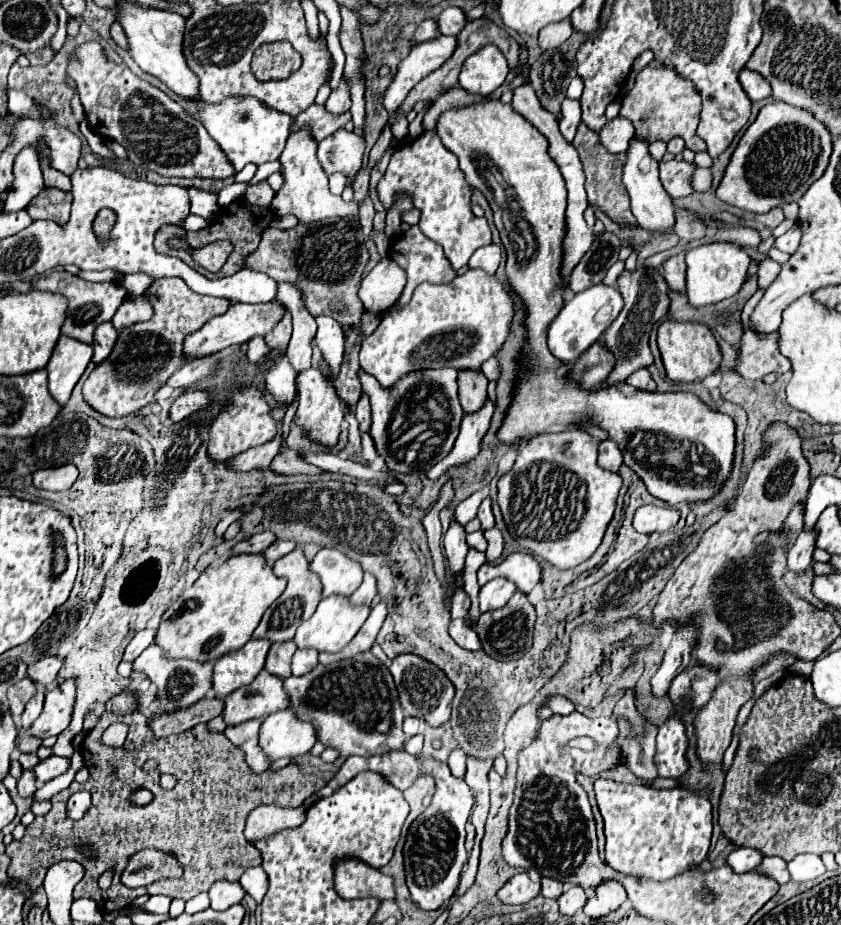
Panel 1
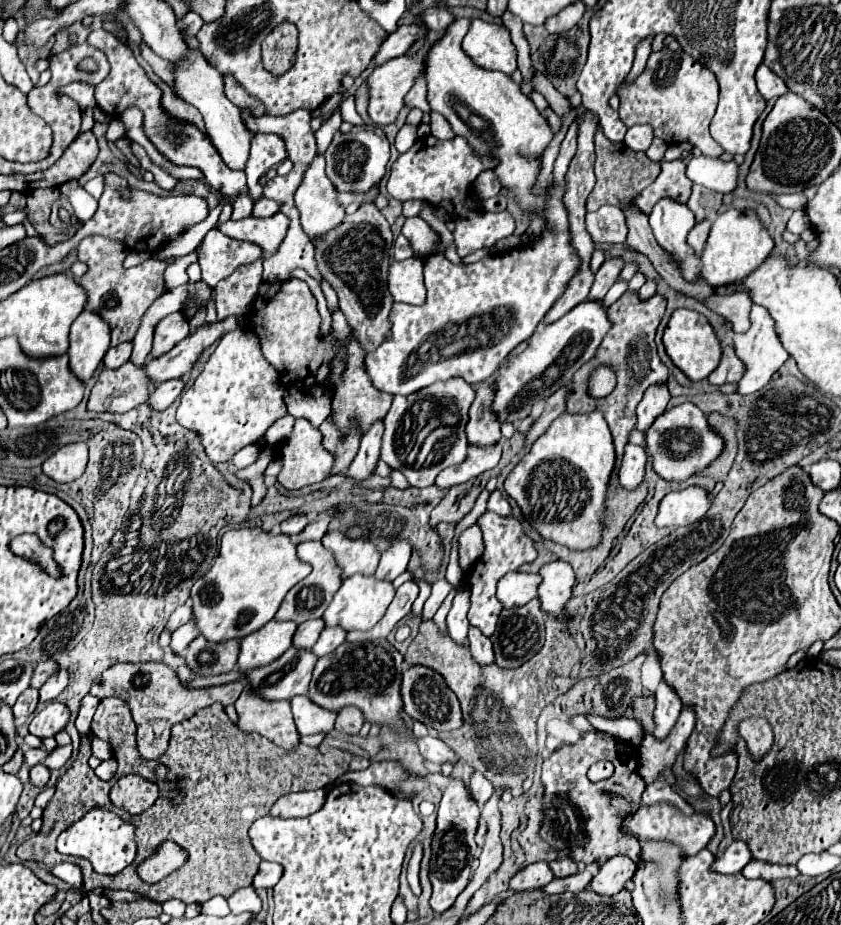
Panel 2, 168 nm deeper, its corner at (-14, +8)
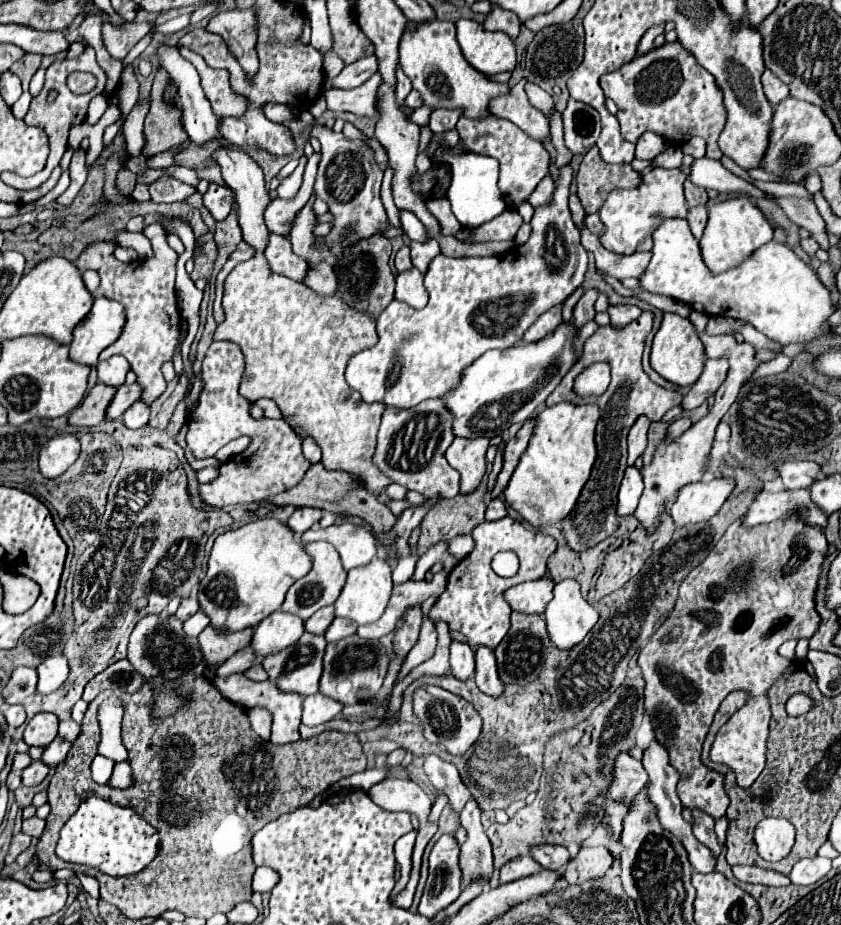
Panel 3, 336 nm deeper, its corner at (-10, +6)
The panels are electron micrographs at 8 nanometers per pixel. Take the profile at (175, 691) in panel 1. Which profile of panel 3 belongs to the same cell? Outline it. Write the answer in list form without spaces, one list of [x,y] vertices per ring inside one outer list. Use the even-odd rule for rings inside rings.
[[[206,627],[198,635],[198,645],[200,645],[200,651],[204,655],[204,665],[206,667],[222,665],[234,653],[248,647],[250,639],[252,639],[252,629],[242,629],[238,633],[222,635],[222,633],[216,633],[212,627]]]

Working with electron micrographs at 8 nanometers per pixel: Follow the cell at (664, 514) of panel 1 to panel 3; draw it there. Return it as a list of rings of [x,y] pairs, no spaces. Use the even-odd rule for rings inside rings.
[[[728,477],[712,479],[712,481],[698,481],[682,487],[674,505],[670,507],[672,521],[682,527],[690,523],[702,523],[716,515],[722,503],[734,489],[734,481]]]

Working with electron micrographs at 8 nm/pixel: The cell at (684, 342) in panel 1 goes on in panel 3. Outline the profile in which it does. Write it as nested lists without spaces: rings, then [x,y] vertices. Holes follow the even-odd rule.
[[[664,313],[662,325],[652,341],[650,363],[652,363],[654,371],[658,371],[664,379],[668,379],[680,387],[688,387],[688,385],[694,385],[698,381],[698,377],[702,375],[704,361],[706,361],[706,353],[704,353],[702,341],[696,333],[696,327],[690,323],[690,319],[680,317],[676,313]]]

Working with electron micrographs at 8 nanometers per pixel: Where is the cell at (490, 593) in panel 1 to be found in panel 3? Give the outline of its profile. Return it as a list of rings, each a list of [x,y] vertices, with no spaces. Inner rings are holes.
[[[550,579],[524,581],[524,583],[510,587],[504,593],[504,599],[510,603],[512,611],[544,613],[544,607],[552,597],[552,587],[554,587],[554,583]]]

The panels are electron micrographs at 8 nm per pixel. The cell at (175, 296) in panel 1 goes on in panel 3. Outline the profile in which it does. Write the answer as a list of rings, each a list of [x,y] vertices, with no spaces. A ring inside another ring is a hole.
[[[96,383],[86,395],[86,399],[80,403],[80,407],[70,413],[68,423],[80,427],[92,427],[102,423],[106,419],[106,407],[110,405],[110,399],[114,397],[116,389],[118,387],[110,387],[106,383]]]

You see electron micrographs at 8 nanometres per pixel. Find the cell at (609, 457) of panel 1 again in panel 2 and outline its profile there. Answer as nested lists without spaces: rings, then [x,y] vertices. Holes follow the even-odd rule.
[[[626,445],[626,453],[622,459],[622,469],[620,469],[620,485],[624,489],[636,489],[644,481],[644,469],[646,469],[646,451],[636,445]]]

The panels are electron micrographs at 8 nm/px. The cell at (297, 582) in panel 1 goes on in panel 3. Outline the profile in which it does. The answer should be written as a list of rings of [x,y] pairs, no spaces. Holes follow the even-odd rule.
[[[324,541],[306,543],[306,545],[304,545],[304,551],[312,557],[314,567],[312,567],[312,571],[310,571],[306,577],[298,579],[298,581],[288,589],[286,601],[284,601],[284,605],[282,605],[282,611],[300,615],[300,619],[306,621],[306,619],[312,617],[318,609],[322,609],[322,607],[326,607],[326,605],[334,605],[336,597],[340,595],[340,591],[342,591],[342,587],[344,587],[344,583],[346,583],[346,571],[344,571],[342,563],[340,563],[338,551],[336,551],[330,543],[324,543]]]

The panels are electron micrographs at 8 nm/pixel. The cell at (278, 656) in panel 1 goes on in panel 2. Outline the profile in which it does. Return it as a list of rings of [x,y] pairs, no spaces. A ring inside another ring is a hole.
[[[310,619],[310,621],[300,623],[296,629],[296,635],[294,635],[294,647],[298,647],[298,649],[314,647],[322,629],[324,629],[324,619]]]

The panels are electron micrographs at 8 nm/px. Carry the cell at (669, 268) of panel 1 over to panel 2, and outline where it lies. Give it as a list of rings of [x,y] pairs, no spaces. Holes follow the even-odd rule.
[[[704,219],[704,221],[698,221],[692,231],[688,233],[688,245],[694,247],[694,251],[698,251],[702,255],[702,249],[704,249],[704,243],[708,239],[708,233],[710,233],[710,225],[712,221],[710,219]]]

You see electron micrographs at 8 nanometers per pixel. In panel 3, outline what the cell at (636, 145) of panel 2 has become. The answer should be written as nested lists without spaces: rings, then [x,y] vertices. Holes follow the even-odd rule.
[[[642,133],[640,139],[636,141],[636,157],[638,159],[654,159],[656,155],[660,155],[666,149],[666,141],[664,137],[656,135],[656,133]]]

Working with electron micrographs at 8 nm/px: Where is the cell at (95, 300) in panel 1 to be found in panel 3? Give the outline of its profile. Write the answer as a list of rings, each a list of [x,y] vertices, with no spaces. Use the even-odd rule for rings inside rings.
[[[158,223],[148,226],[144,233],[147,233],[153,245],[154,255],[150,259],[142,259],[140,263],[136,261],[122,263],[114,257],[112,241],[94,241],[82,251],[82,255],[76,261],[76,267],[80,271],[86,271],[86,269],[98,271],[102,295],[122,303],[126,311],[126,325],[122,329],[122,335],[114,341],[114,345],[102,351],[100,359],[108,359],[112,355],[126,357],[130,367],[138,375],[138,383],[144,387],[144,393],[140,399],[144,403],[152,403],[166,387],[160,367],[164,361],[172,361],[174,349],[178,345],[180,313],[178,313],[176,291],[174,291],[178,253],[168,247],[166,233]]]

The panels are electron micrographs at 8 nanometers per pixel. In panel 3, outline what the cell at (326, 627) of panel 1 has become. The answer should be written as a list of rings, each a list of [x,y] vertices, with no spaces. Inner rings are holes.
[[[374,559],[368,565],[358,567],[358,569],[350,569],[346,585],[334,603],[336,617],[352,619],[358,625],[368,625],[368,623],[374,623],[376,619],[380,619],[386,609],[386,603],[390,601],[390,595],[392,595],[392,577],[390,575],[392,575],[392,567],[380,559]]]

